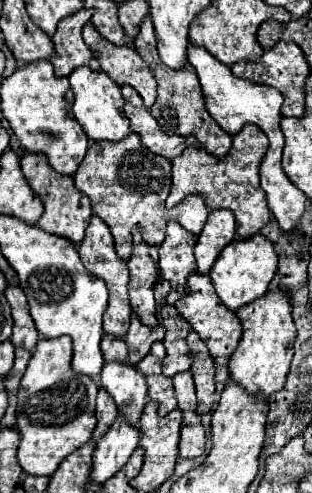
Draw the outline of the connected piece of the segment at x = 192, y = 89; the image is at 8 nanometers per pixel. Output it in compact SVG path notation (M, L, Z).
M145 17L139 29L139 35L133 39L133 47L135 51L149 63L155 79L157 79L157 101L151 107L151 115L157 119L157 123L169 133L169 135L193 135L211 155L215 157L225 157L231 149L231 135L227 135L207 113L205 109L205 99L199 87L199 79L193 71L193 65L185 63L179 71L177 69L169 69L165 67L165 63L161 63L159 53L155 49L155 31L153 31L153 23L151 17Z

